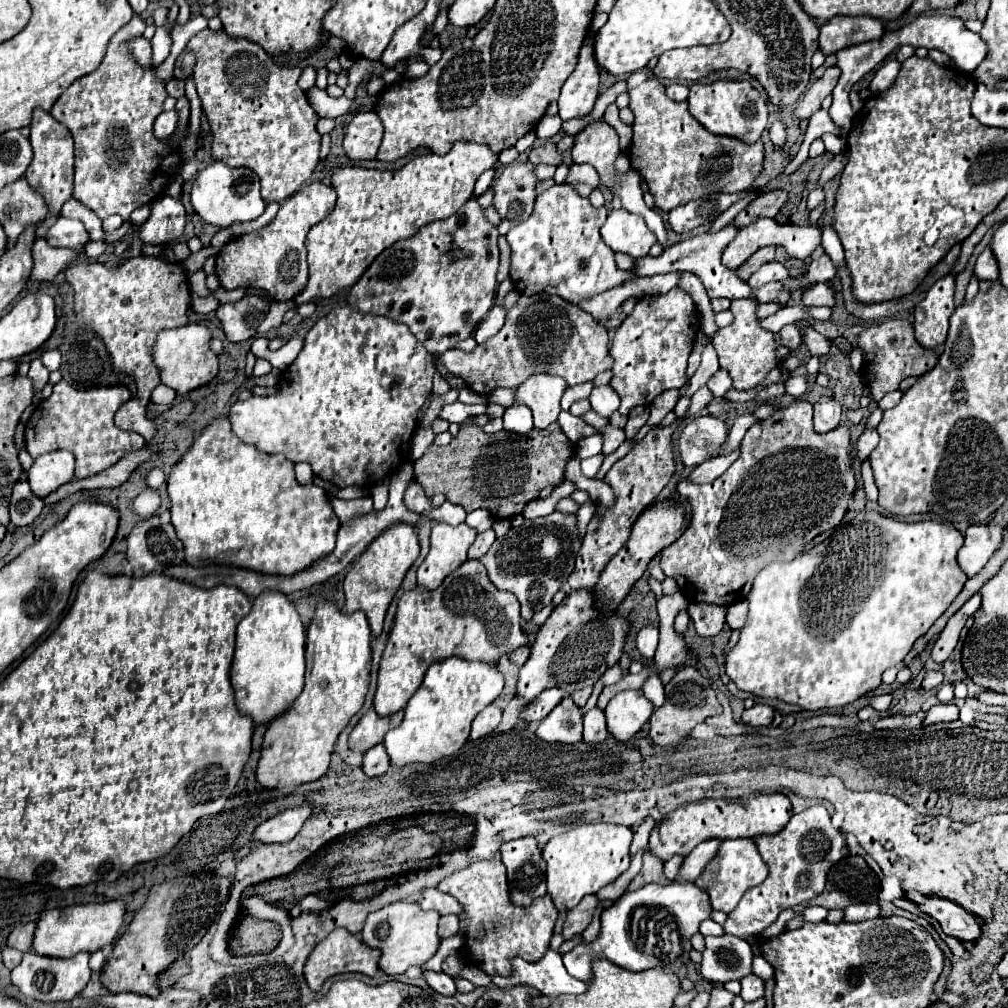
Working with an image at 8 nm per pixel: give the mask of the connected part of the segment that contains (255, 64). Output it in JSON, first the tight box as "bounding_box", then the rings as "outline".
{"bounding_box":[188,29,318,201],"outline":[[[204,29],[188,41],[196,53],[194,81],[212,131],[212,155],[230,167],[248,167],[260,177],[262,199],[284,201],[310,179],[318,165],[318,115],[296,85],[300,67],[278,67],[258,45]]]}

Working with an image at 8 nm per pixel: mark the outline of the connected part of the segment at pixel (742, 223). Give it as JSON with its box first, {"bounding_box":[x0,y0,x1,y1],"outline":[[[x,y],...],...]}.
{"bounding_box":[734,189,790,227],"outline":[[[780,189],[768,191],[768,193],[760,195],[758,199],[754,199],[748,205],[748,209],[740,211],[734,221],[738,223],[738,227],[746,227],[746,225],[754,223],[758,217],[772,217],[774,219],[780,213],[782,205],[788,201],[788,197],[790,195],[786,191],[780,191]]]}

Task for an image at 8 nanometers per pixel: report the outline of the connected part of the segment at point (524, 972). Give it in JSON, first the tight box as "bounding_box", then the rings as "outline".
{"bounding_box":[492,949,588,997],"outline":[[[549,949],[548,953],[538,961],[538,963],[528,963],[524,959],[512,959],[512,975],[510,977],[492,977],[492,983],[498,983],[500,989],[508,989],[508,987],[532,987],[532,989],[538,989],[542,995],[548,995],[548,997],[558,997],[562,993],[584,993],[588,989],[588,983],[586,981],[580,981],[576,977],[571,977],[565,969],[562,961],[562,956],[558,951]]]}

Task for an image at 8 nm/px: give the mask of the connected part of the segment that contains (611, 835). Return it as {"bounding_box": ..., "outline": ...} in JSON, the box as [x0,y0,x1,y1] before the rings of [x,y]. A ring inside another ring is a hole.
{"bounding_box":[542,825,632,911],"outline":[[[578,825],[558,837],[552,837],[542,855],[548,863],[546,881],[548,893],[556,903],[558,911],[570,911],[584,895],[594,895],[602,887],[616,881],[630,865],[630,843],[632,831],[620,825]]]}

